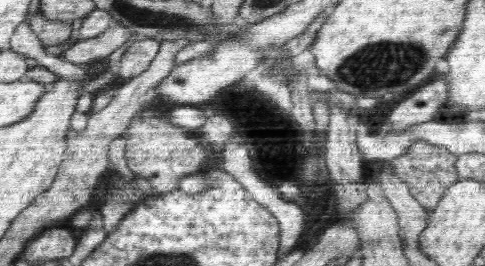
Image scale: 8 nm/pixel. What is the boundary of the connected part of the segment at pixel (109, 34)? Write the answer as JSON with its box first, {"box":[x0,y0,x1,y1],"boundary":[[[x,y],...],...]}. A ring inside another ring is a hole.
{"box":[62,22,129,65],"boundary":[[[114,22],[98,37],[75,42],[75,45],[62,55],[62,58],[66,62],[87,65],[91,60],[108,57],[129,40],[128,32],[127,27]]]}

